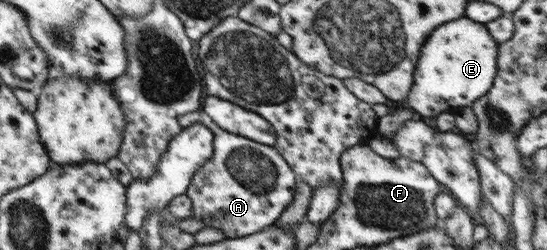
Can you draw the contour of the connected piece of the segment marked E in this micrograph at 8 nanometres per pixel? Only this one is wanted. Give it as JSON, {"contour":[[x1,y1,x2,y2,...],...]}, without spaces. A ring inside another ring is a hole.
{"contour":[[467,17,437,27,421,51,421,67,417,67,417,83,413,83,413,95,408,95,407,105,427,117,435,117,444,111,463,109,473,105,475,99,487,94,495,71,499,73,497,43,487,29]]}

